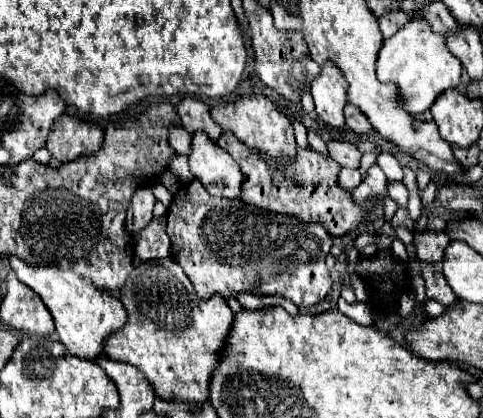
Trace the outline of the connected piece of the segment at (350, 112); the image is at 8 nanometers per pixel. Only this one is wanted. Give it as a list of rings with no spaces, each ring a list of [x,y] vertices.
[[[351,103],[345,105],[345,123],[355,133],[371,133],[373,131],[369,119],[355,105],[351,105]]]

